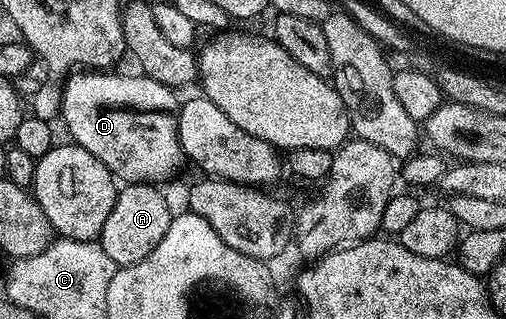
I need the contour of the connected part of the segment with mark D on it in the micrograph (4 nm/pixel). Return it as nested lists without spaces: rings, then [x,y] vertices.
[[[73,72],[68,75],[69,83],[64,83],[63,89],[65,95],[63,96],[63,104],[61,105],[60,117],[65,118],[65,126],[69,129],[69,134],[76,145],[81,146],[87,152],[91,152],[91,156],[95,156],[95,160],[99,160],[107,169],[113,173],[114,179],[120,180],[125,184],[132,184],[135,182],[148,182],[150,184],[162,184],[183,163],[183,155],[181,152],[181,141],[177,135],[177,111],[179,109],[179,98],[176,98],[174,91],[170,87],[159,84],[153,78],[146,78],[144,76],[136,76],[132,78],[131,75],[113,74],[117,72]]]

